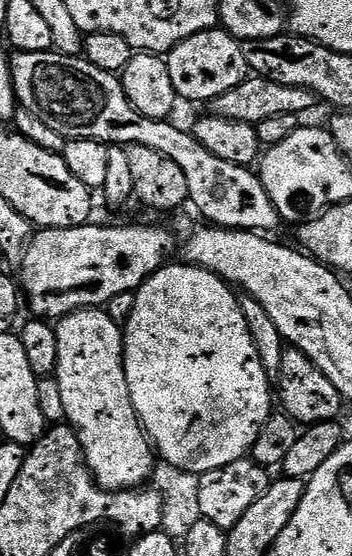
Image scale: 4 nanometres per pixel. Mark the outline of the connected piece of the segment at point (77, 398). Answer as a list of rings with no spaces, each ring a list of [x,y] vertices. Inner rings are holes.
[[[104,308],[77,309],[60,318],[55,325],[59,339],[59,359],[55,374],[59,391],[63,394],[65,421],[77,434],[85,465],[93,473],[93,480],[102,489],[110,491],[133,491],[144,486],[153,473],[155,450],[141,426],[135,407],[131,403],[131,391],[125,374],[125,338],[122,326],[109,318]]]

